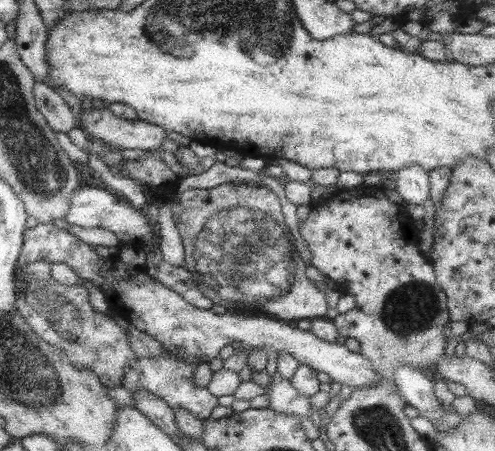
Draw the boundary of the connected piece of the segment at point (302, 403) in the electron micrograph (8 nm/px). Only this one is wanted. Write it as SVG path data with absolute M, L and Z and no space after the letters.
M280 373L273 374L271 383L266 387L270 409L296 417L310 416L310 397L300 394L288 379L283 379Z

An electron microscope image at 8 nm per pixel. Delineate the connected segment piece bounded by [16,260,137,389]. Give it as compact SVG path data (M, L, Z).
M36 260L36 262L17 267L16 283L17 312L30 323L30 328L42 340L45 340L48 346L57 347L62 353L65 353L73 366L86 368L96 373L108 389L123 386L124 366L137 358L136 353L130 347L126 331L107 313L96 310L90 304L88 289L84 287L84 284L67 286L59 283L52 277L50 262L44 262L44 260Z

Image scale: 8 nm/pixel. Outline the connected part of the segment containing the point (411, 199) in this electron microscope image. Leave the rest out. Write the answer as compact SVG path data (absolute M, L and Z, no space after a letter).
M418 164L400 168L395 174L396 192L404 198L405 204L424 204L429 199L430 181L428 171Z

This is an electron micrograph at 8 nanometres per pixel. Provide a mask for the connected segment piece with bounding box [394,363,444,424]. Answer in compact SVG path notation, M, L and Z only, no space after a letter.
M410 365L394 367L394 382L404 400L418 409L419 415L436 424L444 415L444 405L434 392L434 379Z

